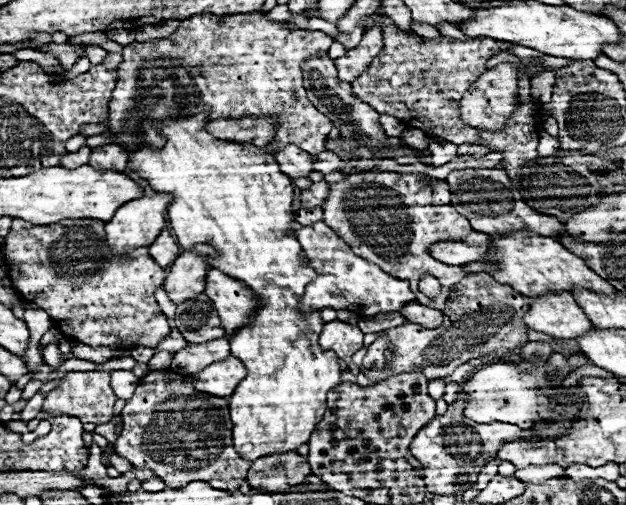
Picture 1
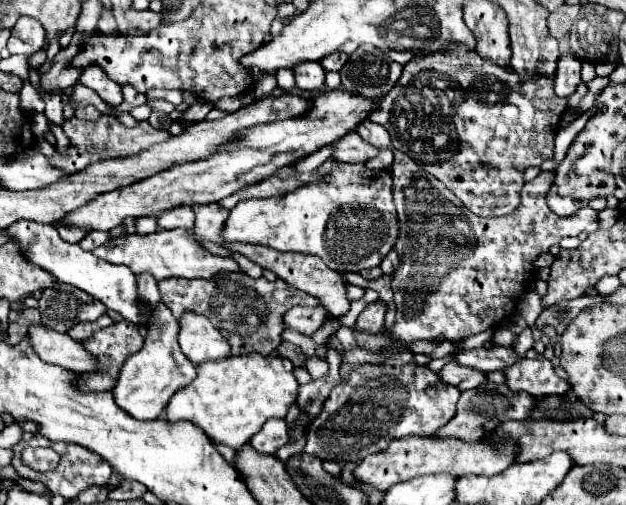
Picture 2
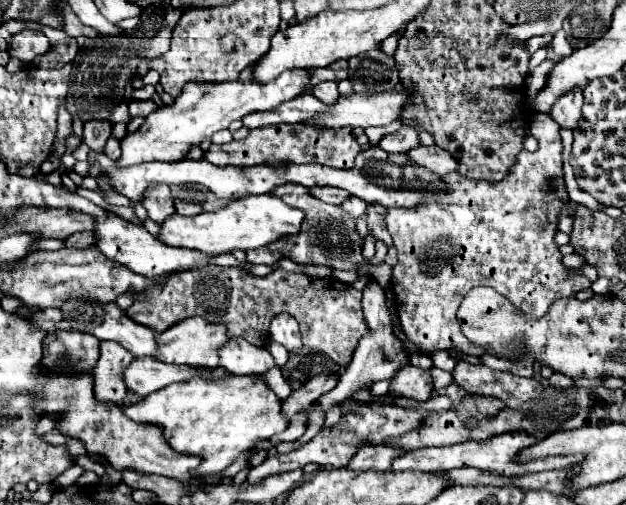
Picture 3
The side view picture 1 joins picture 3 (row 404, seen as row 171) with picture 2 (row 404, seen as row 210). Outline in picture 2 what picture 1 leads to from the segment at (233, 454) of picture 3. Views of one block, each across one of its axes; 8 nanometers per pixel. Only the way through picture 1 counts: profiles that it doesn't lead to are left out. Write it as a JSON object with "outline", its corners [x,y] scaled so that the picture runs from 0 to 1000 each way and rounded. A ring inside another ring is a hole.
{"outline":[[[444,701],[364,705],[348,717],[323,717],[313,733],[313,749],[275,784],[265,820],[272,836],[300,832],[319,844],[329,863],[348,879],[371,887],[390,883],[428,828],[454,828],[473,792],[476,756],[466,741],[470,725]]]}

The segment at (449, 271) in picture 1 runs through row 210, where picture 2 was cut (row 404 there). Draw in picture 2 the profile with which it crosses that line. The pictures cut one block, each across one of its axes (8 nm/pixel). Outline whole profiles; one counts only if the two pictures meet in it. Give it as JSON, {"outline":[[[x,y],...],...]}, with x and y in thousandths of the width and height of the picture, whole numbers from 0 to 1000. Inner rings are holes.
{"outline":[[[649,689],[636,693],[623,709],[617,709],[607,721],[581,721],[575,733],[565,733],[559,741],[559,756],[540,760],[524,792],[518,796],[514,820],[495,840],[495,851],[489,859],[489,895],[502,899],[514,911],[534,911],[534,915],[575,915],[588,899],[601,899],[626,875],[626,867],[642,867],[655,859],[693,859],[700,848],[716,840],[728,820],[728,796],[735,788],[735,768],[709,760],[700,745],[700,737],[690,737],[684,725],[665,721],[661,701]],[[693,764],[700,784],[684,788],[681,772]]]}

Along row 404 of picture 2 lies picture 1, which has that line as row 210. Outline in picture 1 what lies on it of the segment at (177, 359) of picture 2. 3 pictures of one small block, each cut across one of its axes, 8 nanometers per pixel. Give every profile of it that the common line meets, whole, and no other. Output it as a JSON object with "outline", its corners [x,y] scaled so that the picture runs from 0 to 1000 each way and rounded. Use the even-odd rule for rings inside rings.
{"outline":[[[256,380],[198,404],[182,424],[182,432],[169,440],[169,479],[179,491],[179,503],[204,503],[204,495],[217,495],[227,487],[236,491],[265,448],[268,404],[272,404],[272,384],[256,384]]]}

